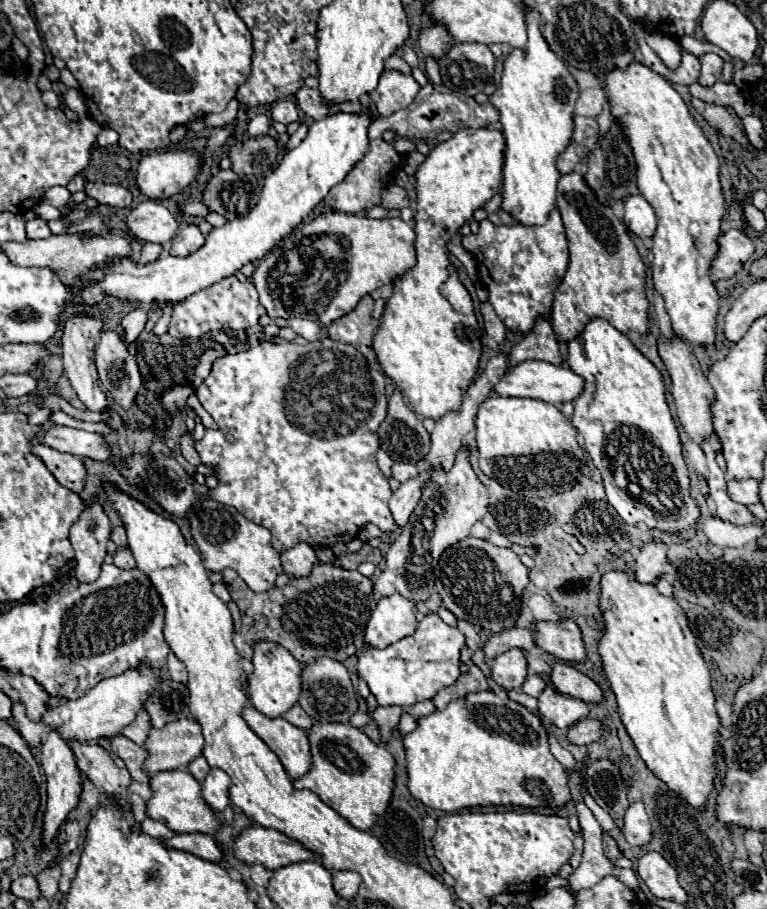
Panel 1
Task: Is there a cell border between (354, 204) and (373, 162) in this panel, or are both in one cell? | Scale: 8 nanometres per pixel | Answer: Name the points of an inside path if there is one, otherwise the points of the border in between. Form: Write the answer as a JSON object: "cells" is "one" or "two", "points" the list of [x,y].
{"cells":"one","points":[[358,205]]}

